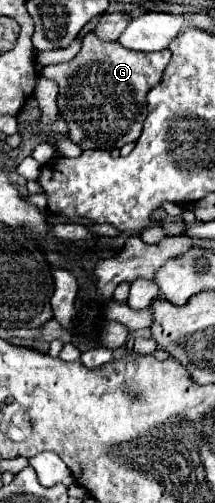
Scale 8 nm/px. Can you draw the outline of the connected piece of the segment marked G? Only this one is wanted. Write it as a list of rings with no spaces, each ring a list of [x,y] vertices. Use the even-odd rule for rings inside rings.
[[[88,32],[80,52],[70,62],[44,66],[40,76],[58,84],[58,112],[66,120],[74,144],[82,150],[96,148],[110,152],[138,140],[146,118],[146,94],[162,80],[170,56],[170,50],[128,50],[120,42],[104,42],[94,32]]]

